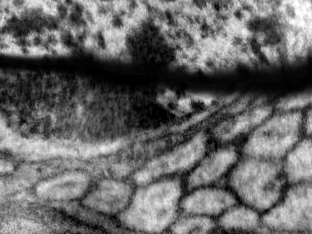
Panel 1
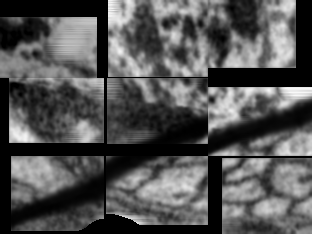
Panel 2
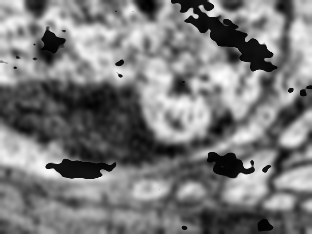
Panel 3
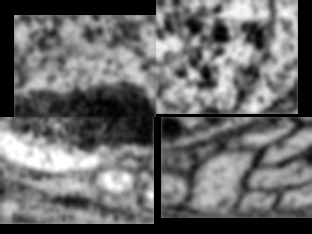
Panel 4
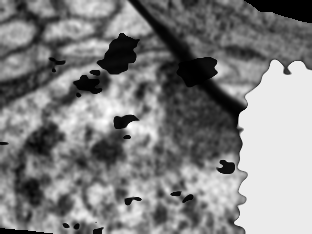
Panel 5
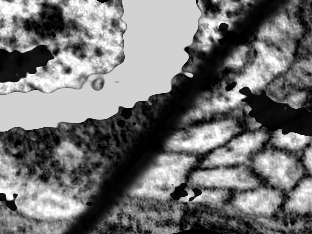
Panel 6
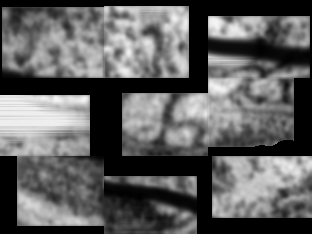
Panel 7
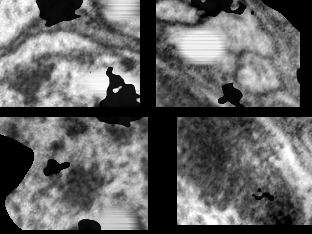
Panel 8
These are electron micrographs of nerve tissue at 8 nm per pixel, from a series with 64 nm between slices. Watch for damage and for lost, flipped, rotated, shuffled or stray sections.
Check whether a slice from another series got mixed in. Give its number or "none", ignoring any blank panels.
none

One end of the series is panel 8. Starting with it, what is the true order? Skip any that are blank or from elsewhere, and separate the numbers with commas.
8, 1, 2, 6, 5, 4, 7, 3

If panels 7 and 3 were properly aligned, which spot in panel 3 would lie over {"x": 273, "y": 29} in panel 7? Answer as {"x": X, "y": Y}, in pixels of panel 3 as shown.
{"x": 278, "y": 60}

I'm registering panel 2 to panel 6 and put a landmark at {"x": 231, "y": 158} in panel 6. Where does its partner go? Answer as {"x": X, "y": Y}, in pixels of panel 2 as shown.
{"x": 264, "y": 163}

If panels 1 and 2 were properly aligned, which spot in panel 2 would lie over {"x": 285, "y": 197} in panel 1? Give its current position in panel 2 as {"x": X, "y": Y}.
{"x": 304, "y": 193}

